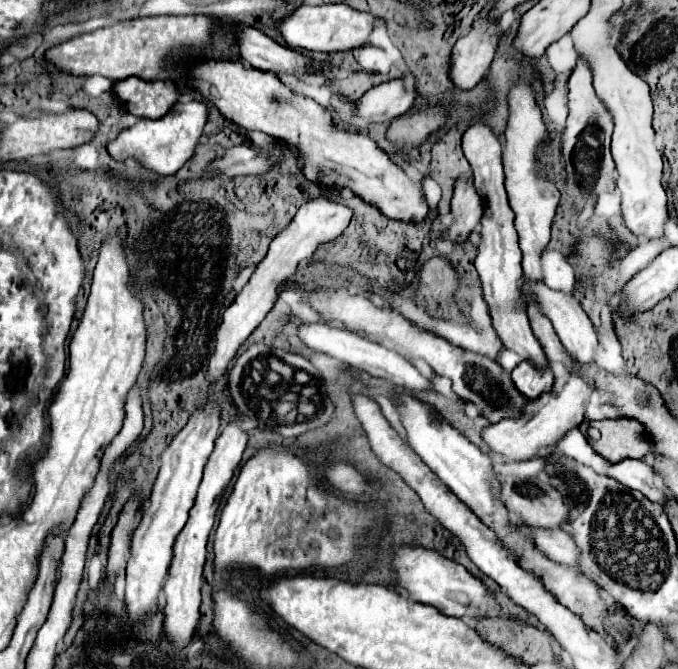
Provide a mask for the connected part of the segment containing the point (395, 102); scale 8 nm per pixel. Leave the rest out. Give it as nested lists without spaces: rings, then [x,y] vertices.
[[[402,78],[388,80],[368,90],[358,104],[358,118],[366,122],[388,122],[406,114],[416,100],[416,90],[408,90]]]

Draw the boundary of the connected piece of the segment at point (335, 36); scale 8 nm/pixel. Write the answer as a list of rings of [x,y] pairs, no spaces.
[[[324,4],[324,6],[300,6],[292,16],[278,24],[280,34],[290,48],[304,48],[312,52],[346,52],[360,48],[368,42],[376,18],[366,12],[358,12],[346,4]]]

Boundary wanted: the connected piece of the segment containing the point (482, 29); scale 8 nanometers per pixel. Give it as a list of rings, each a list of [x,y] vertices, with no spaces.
[[[478,14],[468,36],[454,44],[450,80],[458,90],[472,90],[484,78],[492,64],[500,34],[502,30],[496,24],[490,24],[484,14]]]

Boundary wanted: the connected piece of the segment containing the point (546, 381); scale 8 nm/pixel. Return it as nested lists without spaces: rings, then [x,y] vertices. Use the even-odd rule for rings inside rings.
[[[520,362],[514,370],[512,370],[512,380],[516,384],[516,388],[528,398],[528,400],[534,400],[538,398],[542,392],[550,390],[554,382],[554,374],[552,374],[552,368],[546,366],[546,368],[536,368],[532,362]]]

